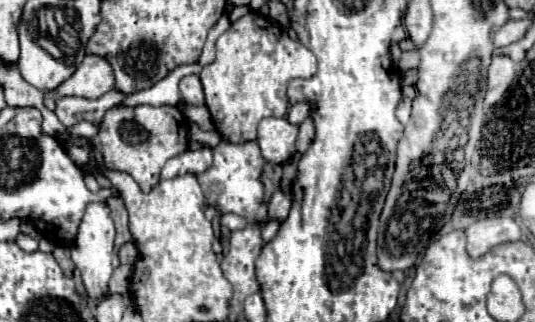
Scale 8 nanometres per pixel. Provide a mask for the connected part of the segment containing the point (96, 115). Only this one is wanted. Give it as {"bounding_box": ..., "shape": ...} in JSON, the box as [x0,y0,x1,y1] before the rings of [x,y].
{"bounding_box":[55,90,127,126],"shape":[[[111,90],[99,100],[87,100],[87,98],[57,98],[57,108],[55,114],[57,118],[67,126],[75,126],[79,120],[91,120],[91,122],[101,122],[103,114],[121,104],[127,98],[127,94],[119,90]]]}

